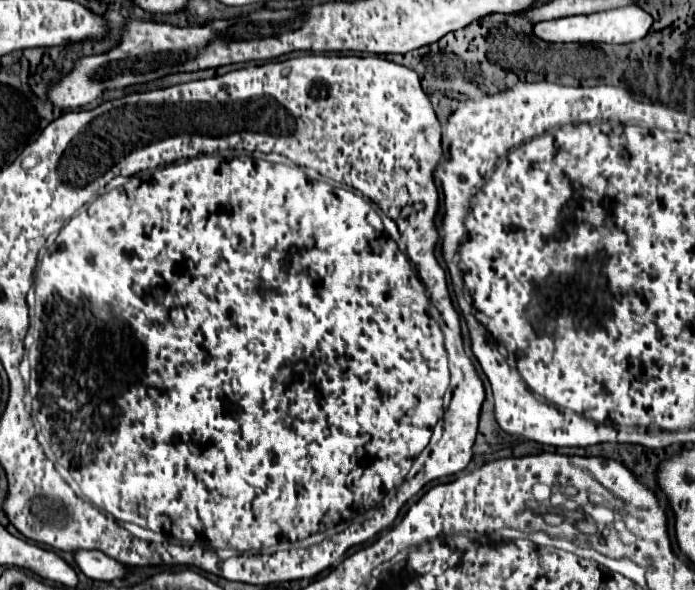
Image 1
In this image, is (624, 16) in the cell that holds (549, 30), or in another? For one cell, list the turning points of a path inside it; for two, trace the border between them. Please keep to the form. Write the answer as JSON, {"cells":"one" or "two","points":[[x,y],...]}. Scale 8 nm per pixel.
{"cells":"one","points":[[587,31]]}

